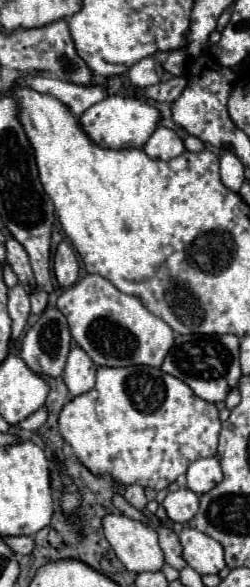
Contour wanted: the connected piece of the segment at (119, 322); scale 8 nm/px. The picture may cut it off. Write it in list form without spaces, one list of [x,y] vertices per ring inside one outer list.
[[[87,273],[73,287],[65,289],[57,299],[57,307],[67,317],[75,343],[99,367],[161,367],[175,341],[173,329],[163,319],[151,315],[137,297],[121,293],[101,275]]]

